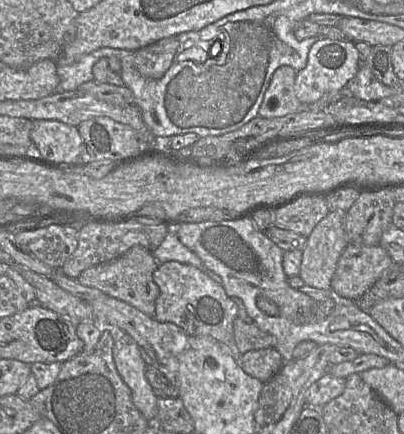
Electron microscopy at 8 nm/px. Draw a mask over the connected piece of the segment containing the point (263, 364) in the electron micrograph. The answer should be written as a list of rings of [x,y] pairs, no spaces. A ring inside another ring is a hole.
[[[275,347],[250,350],[240,358],[241,368],[263,383],[271,379],[283,364],[283,358]]]

